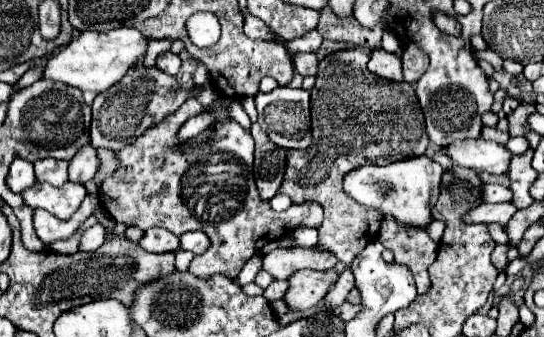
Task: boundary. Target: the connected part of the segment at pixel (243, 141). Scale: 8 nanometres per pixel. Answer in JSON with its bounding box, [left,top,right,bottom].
[100,98,322,278]

